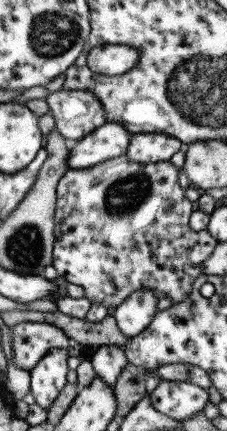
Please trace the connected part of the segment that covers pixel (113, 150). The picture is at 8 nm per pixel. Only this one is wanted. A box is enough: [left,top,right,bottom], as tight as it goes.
[67,122,132,168]

